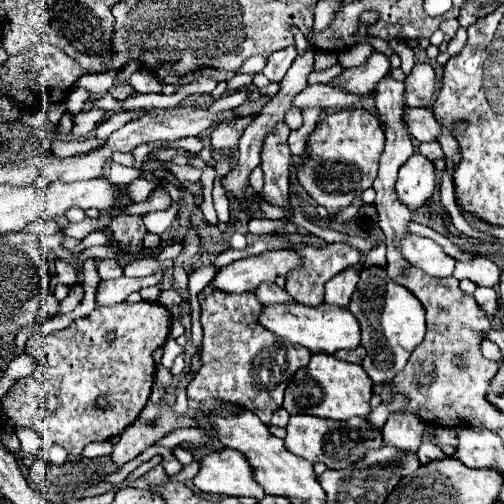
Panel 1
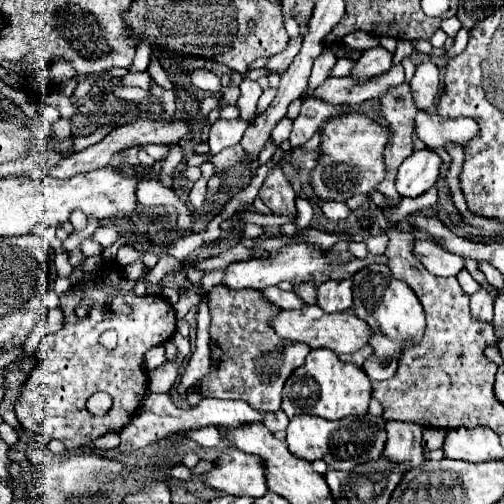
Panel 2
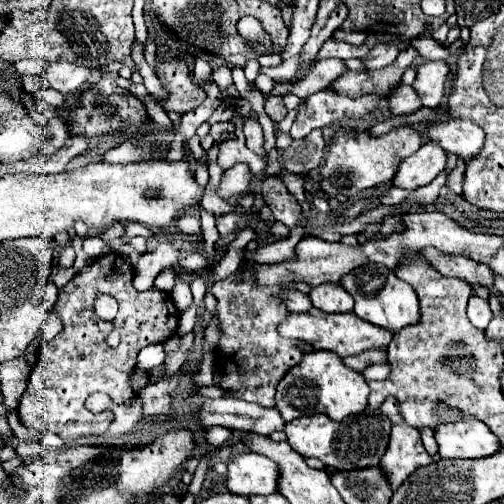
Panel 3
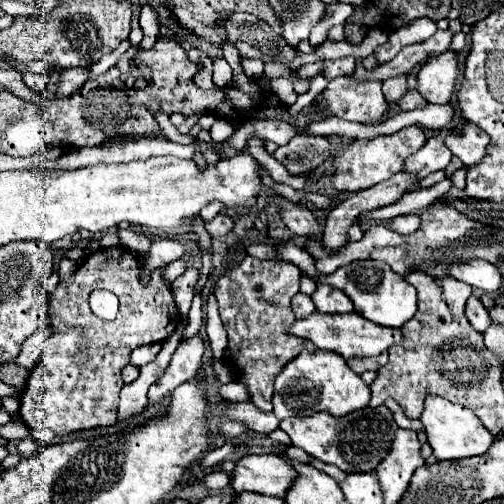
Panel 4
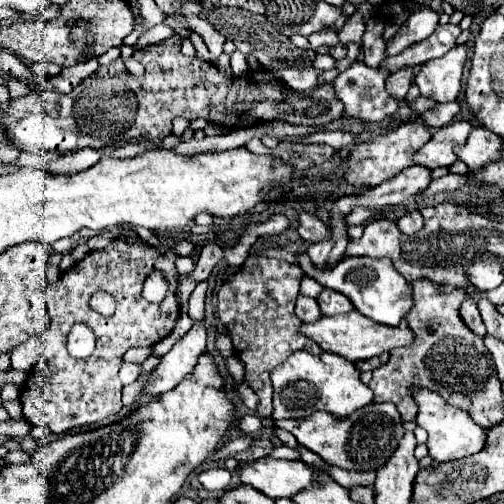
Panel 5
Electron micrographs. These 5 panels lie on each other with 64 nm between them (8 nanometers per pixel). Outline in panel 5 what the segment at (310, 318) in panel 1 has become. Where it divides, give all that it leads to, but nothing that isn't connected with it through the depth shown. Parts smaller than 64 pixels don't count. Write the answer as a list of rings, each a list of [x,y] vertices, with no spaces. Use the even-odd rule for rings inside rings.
[[[358,310],[350,312],[348,316],[332,316],[332,318],[324,316],[316,324],[304,324],[302,332],[306,332],[306,336],[310,336],[314,342],[318,342],[326,352],[344,356],[350,362],[366,360],[372,356],[380,356],[382,352],[390,352],[392,348],[408,346],[408,344],[412,344],[412,338],[414,338],[406,320],[402,320],[398,326],[386,326],[386,324],[378,324],[378,322],[366,318]]]

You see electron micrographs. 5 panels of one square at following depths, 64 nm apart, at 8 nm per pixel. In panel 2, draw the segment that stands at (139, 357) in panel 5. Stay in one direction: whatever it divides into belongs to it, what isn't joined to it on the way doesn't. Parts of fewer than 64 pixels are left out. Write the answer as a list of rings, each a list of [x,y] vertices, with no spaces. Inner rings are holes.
[[[162,344],[150,348],[150,350],[144,354],[144,368],[146,368],[146,372],[162,366],[164,360],[166,360],[166,352],[164,352],[164,346],[162,346]]]

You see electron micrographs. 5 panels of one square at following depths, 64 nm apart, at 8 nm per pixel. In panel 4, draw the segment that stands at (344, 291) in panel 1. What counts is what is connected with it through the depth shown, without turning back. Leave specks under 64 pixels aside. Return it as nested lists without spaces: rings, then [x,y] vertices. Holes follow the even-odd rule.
[[[318,284],[316,292],[312,294],[312,300],[314,300],[318,312],[322,312],[322,314],[354,312],[350,298],[344,292],[340,292],[338,288],[332,288],[332,286],[326,286],[326,284]]]

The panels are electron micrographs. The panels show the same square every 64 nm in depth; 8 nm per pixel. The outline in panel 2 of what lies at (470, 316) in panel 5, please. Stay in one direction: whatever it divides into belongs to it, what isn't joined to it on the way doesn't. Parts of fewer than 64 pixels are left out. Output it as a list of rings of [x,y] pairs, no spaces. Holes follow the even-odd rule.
[[[484,288],[480,292],[476,292],[476,294],[470,296],[470,312],[472,312],[472,316],[476,320],[490,322],[492,316],[494,316],[492,314],[492,308],[494,308],[494,302],[492,302],[490,294]]]

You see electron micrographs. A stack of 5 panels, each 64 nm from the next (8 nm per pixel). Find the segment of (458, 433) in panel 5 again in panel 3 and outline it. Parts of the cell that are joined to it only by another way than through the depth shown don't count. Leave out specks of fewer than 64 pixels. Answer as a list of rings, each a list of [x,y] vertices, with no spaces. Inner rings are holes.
[[[442,402],[434,410],[438,418],[446,420],[434,428],[440,458],[482,458],[500,448],[500,440],[484,422],[470,416],[454,420],[454,410],[458,408],[450,408]]]

